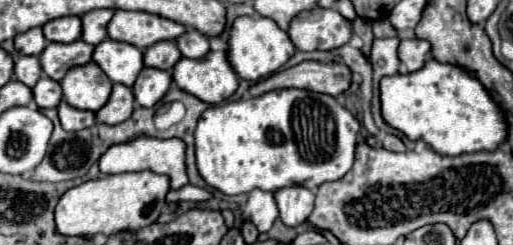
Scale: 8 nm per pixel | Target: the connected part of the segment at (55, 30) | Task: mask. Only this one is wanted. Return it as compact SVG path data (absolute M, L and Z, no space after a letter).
M60 17L60 19L52 19L48 21L42 31L44 37L48 41L56 41L56 43L72 43L76 39L80 39L80 17Z

